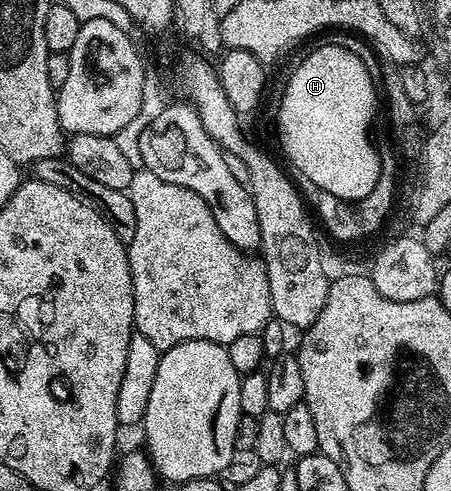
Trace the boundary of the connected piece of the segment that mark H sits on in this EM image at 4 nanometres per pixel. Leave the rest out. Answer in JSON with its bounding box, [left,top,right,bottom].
[277,44,377,196]

